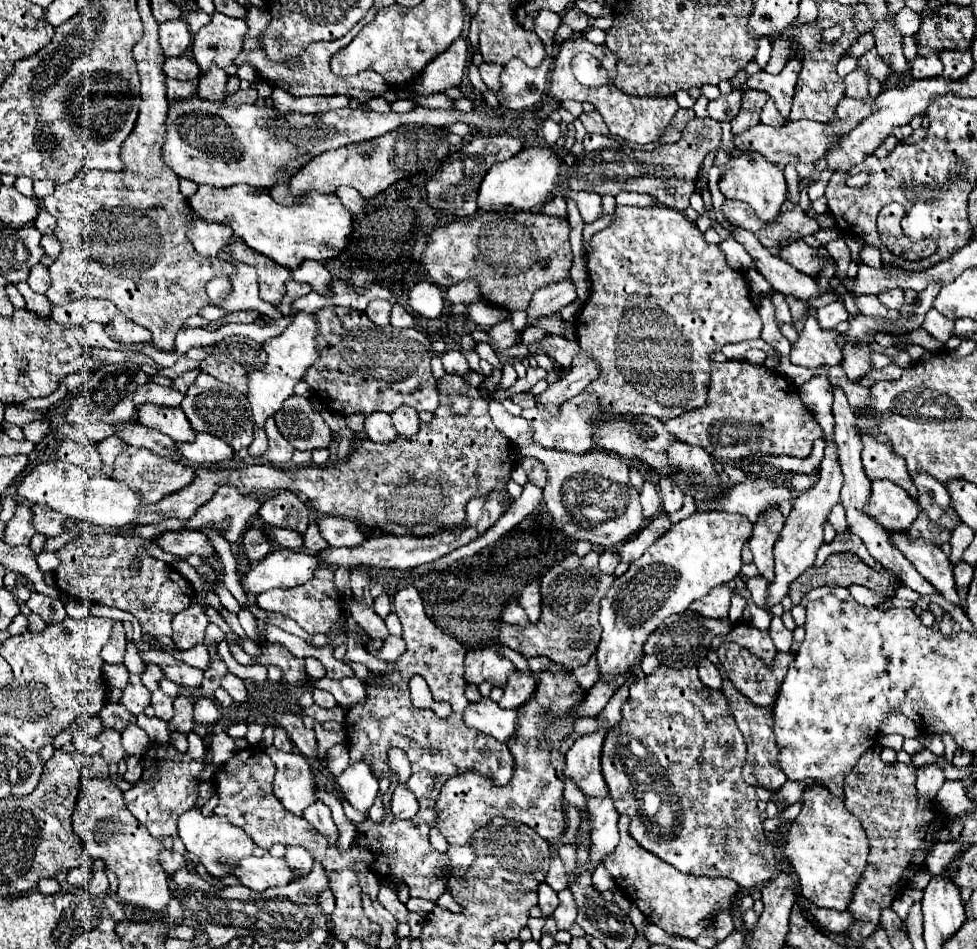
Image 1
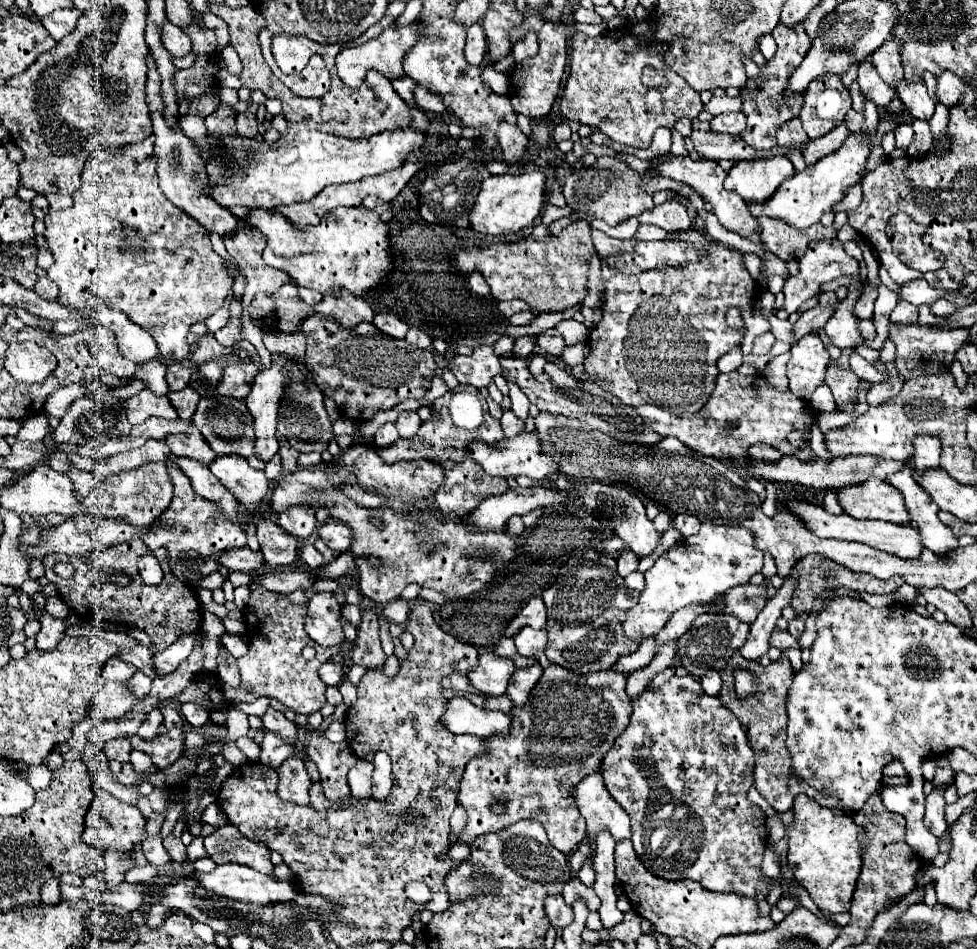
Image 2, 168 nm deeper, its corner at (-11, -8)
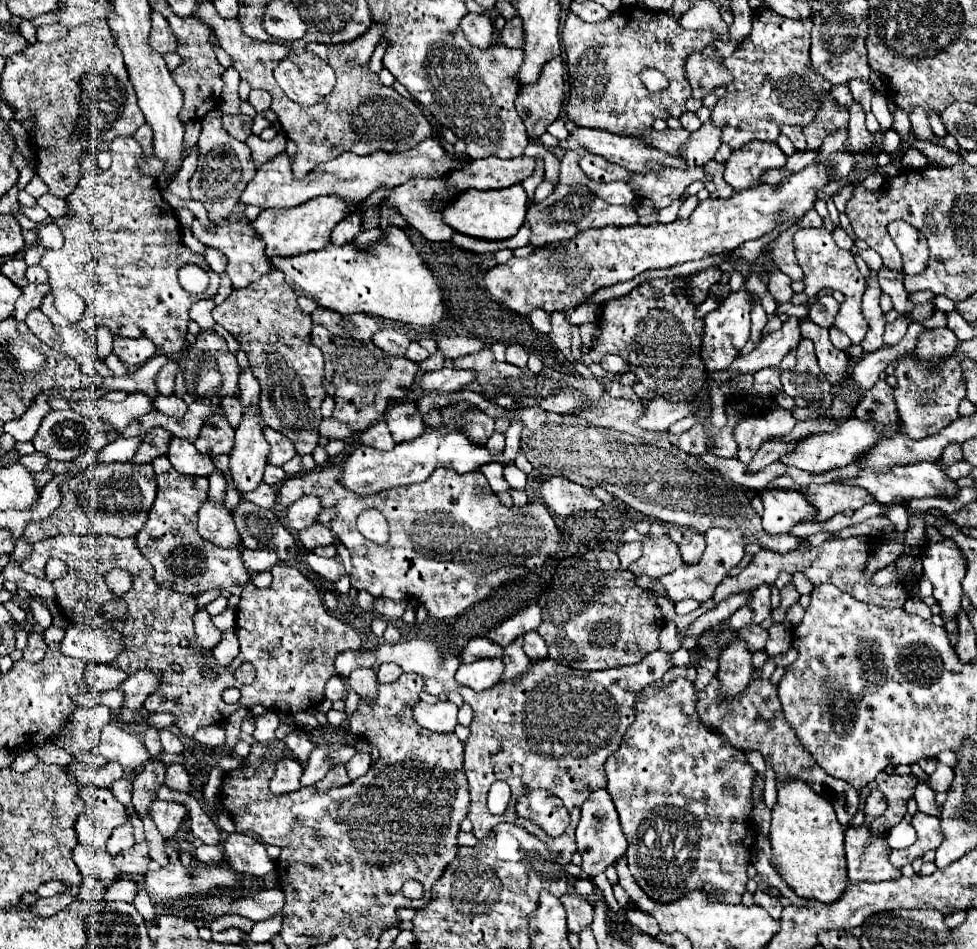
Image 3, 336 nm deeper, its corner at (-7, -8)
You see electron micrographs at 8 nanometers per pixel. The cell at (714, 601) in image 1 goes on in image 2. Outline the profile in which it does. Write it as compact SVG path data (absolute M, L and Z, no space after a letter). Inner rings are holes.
M741 584L735 586L733 590L725 592L715 604L713 610L717 614L731 614L741 622L751 624L757 614L761 612L761 608L767 602L767 592L765 592L765 584L761 586L753 586L753 584Z

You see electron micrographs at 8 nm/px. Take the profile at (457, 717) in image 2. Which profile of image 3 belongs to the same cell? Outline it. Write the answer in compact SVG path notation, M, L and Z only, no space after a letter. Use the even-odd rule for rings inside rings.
M419 700L413 706L413 718L419 726L431 732L453 732L457 726L457 710L459 708L453 702L425 704Z

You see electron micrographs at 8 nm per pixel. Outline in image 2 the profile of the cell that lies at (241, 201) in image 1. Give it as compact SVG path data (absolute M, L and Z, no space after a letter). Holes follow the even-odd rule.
M339 206L321 218L317 226L295 226L287 216L271 210L251 208L243 218L247 226L261 230L267 238L263 250L265 264L287 272L299 286L327 294L337 288L347 288L355 296L365 296L369 290L381 286L391 272L387 224L363 206Z

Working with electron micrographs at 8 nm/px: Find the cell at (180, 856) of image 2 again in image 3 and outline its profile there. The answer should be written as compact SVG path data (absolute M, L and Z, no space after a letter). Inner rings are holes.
M155 800L151 806L151 818L157 824L159 832L163 838L173 838L173 834L177 832L179 824L187 818L187 806L179 804L179 802L163 802L163 800Z

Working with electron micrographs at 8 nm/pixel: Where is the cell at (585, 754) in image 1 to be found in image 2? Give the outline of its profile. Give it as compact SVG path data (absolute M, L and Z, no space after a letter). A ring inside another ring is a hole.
M597 770L595 774L589 774L579 784L575 784L573 798L581 816L587 820L589 842L595 840L597 830L601 828L607 828L617 842L631 838L629 816L607 792L601 770Z

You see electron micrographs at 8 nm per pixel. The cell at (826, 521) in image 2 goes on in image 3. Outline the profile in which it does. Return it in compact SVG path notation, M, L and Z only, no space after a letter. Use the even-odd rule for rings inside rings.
M767 488L761 490L763 502L763 530L767 534L783 534L789 532L797 522L813 514L813 506L805 502L805 496L797 490L781 490Z

